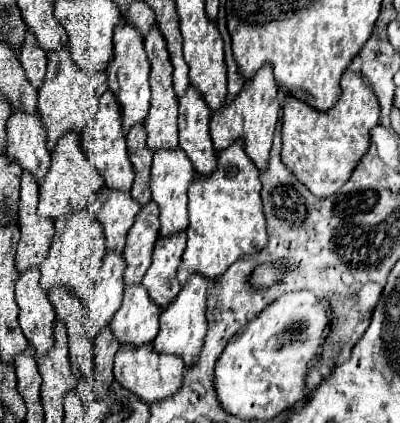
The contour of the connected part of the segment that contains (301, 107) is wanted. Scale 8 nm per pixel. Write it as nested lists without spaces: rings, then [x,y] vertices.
[[[345,71],[341,77],[341,97],[325,113],[311,109],[307,103],[301,103],[295,97],[287,95],[287,101],[283,105],[281,159],[313,195],[331,197],[347,183],[351,171],[355,171],[367,153],[371,143],[371,129],[377,125],[377,121],[379,101],[373,89],[367,87],[359,75]]]

